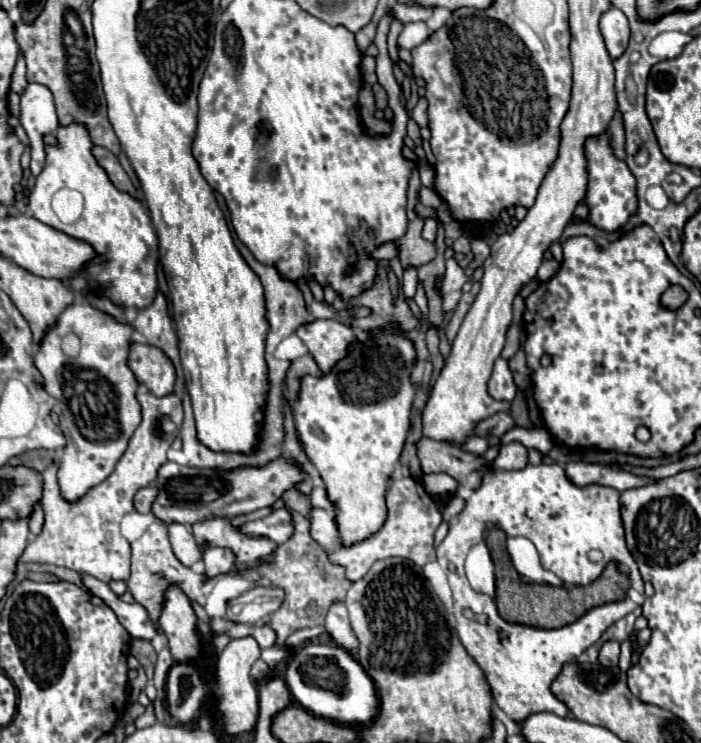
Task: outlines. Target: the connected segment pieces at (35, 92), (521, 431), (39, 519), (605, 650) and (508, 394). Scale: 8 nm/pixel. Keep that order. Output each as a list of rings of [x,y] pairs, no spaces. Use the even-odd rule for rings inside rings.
[[[30,83],[20,97],[20,123],[30,139],[32,159],[44,159],[42,137],[46,133],[56,133],[58,117],[52,93],[44,85]]]
[[[514,427],[506,432],[501,438],[501,445],[518,441],[528,449],[536,449],[543,455],[553,447],[550,435],[545,428],[525,429],[522,427]]]
[[[36,505],[34,515],[32,515],[32,517],[30,517],[30,521],[28,521],[30,533],[32,533],[32,535],[38,535],[38,533],[42,531],[42,525],[44,525],[44,513],[42,513],[42,509]]]
[[[606,641],[600,649],[600,663],[602,665],[618,665],[618,653],[620,653],[620,645],[616,641]]]
[[[498,359],[494,363],[494,371],[492,371],[492,377],[488,381],[488,393],[496,401],[512,401],[516,397],[516,385],[514,385],[508,361]]]

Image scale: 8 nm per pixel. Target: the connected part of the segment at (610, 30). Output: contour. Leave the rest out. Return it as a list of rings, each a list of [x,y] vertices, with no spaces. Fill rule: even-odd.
[[[610,7],[602,17],[600,17],[600,33],[604,37],[608,55],[612,59],[618,59],[626,47],[628,47],[628,39],[630,39],[630,27],[628,27],[628,19],[626,15],[616,9]]]

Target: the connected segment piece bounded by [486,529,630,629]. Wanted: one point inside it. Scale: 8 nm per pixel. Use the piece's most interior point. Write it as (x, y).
(542, 606)

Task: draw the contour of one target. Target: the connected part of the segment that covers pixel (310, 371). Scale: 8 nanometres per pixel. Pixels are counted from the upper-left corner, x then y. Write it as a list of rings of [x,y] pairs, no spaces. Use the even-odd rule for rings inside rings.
[[[304,355],[296,361],[292,361],[290,369],[288,369],[288,375],[286,375],[286,385],[288,385],[288,393],[290,393],[290,399],[296,401],[298,399],[298,393],[300,393],[300,381],[304,375],[314,375],[314,377],[322,377],[322,371],[318,369],[316,361],[310,357],[310,355]]]

